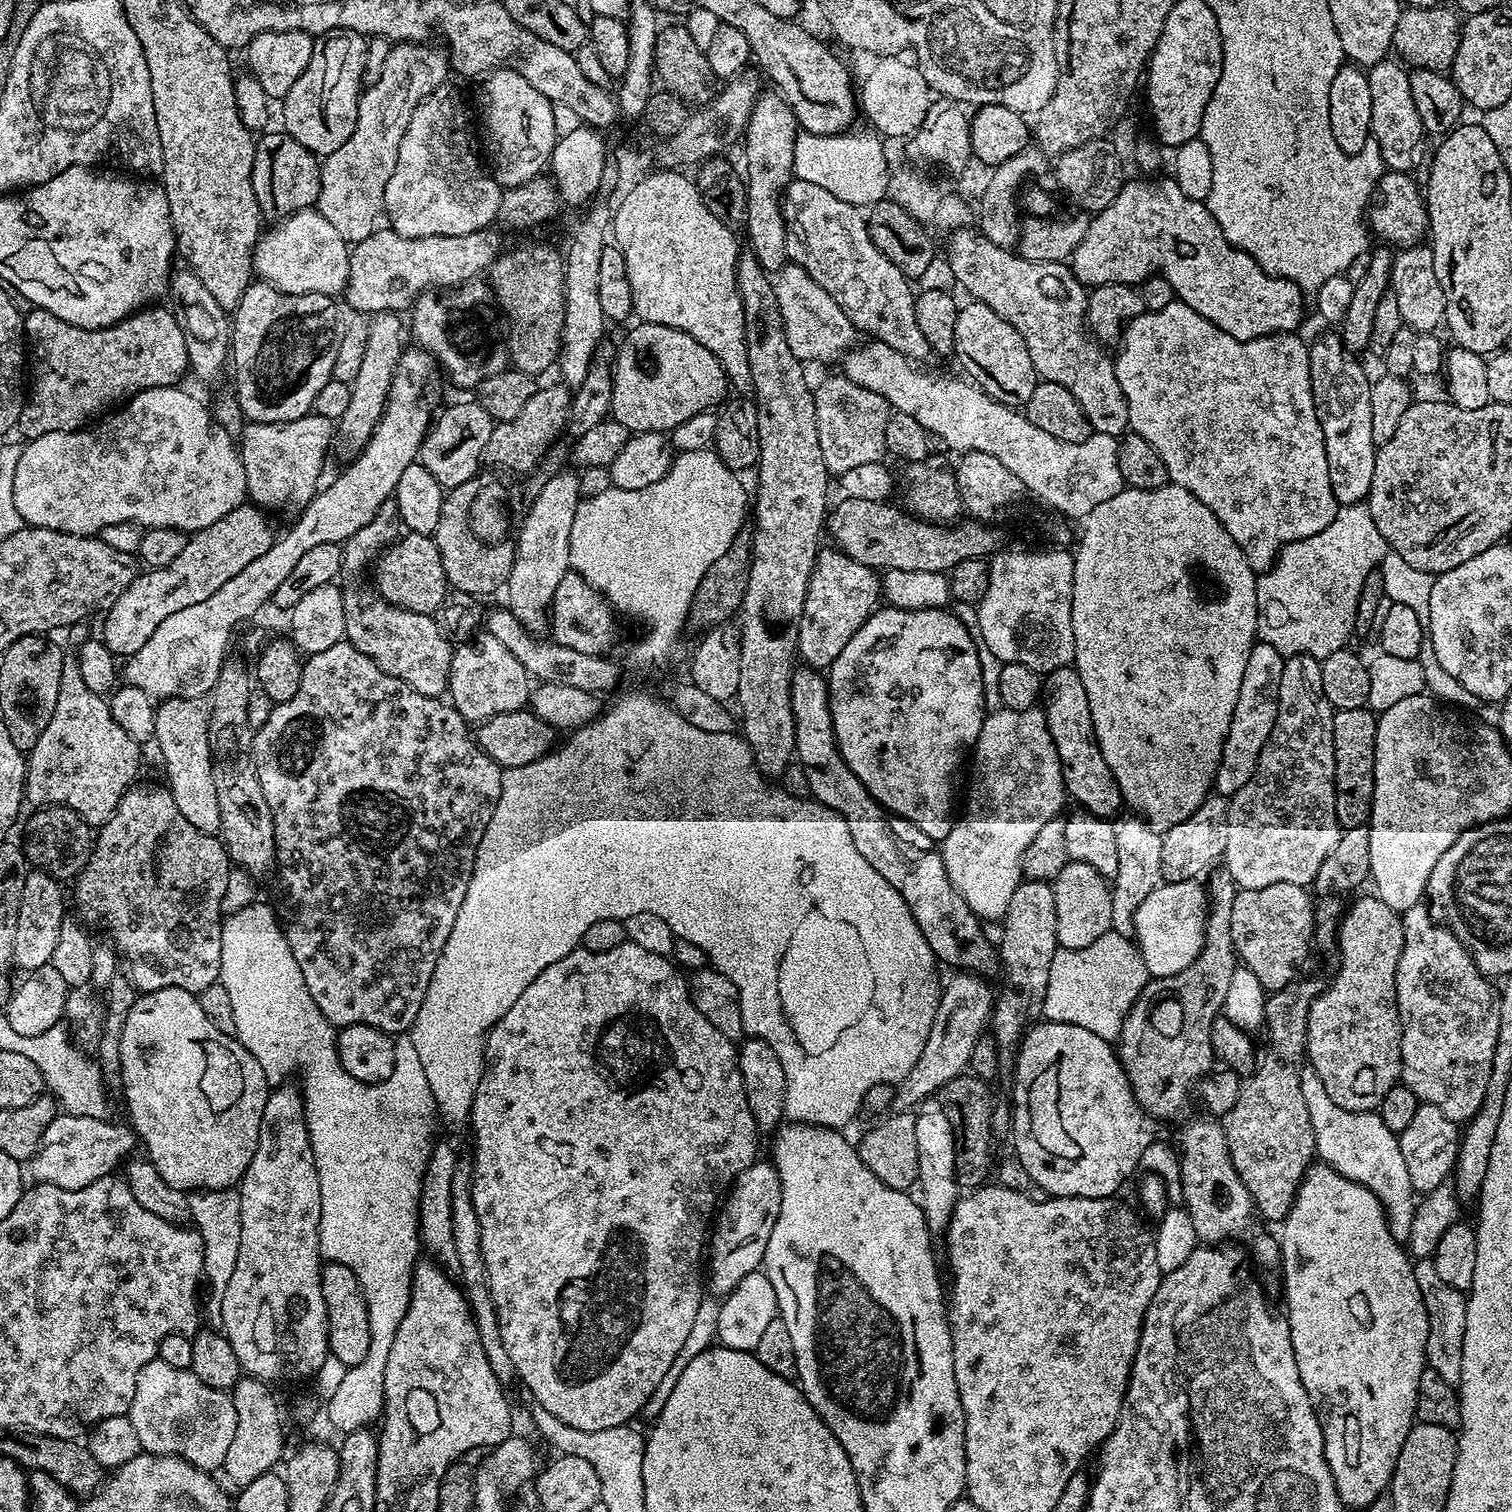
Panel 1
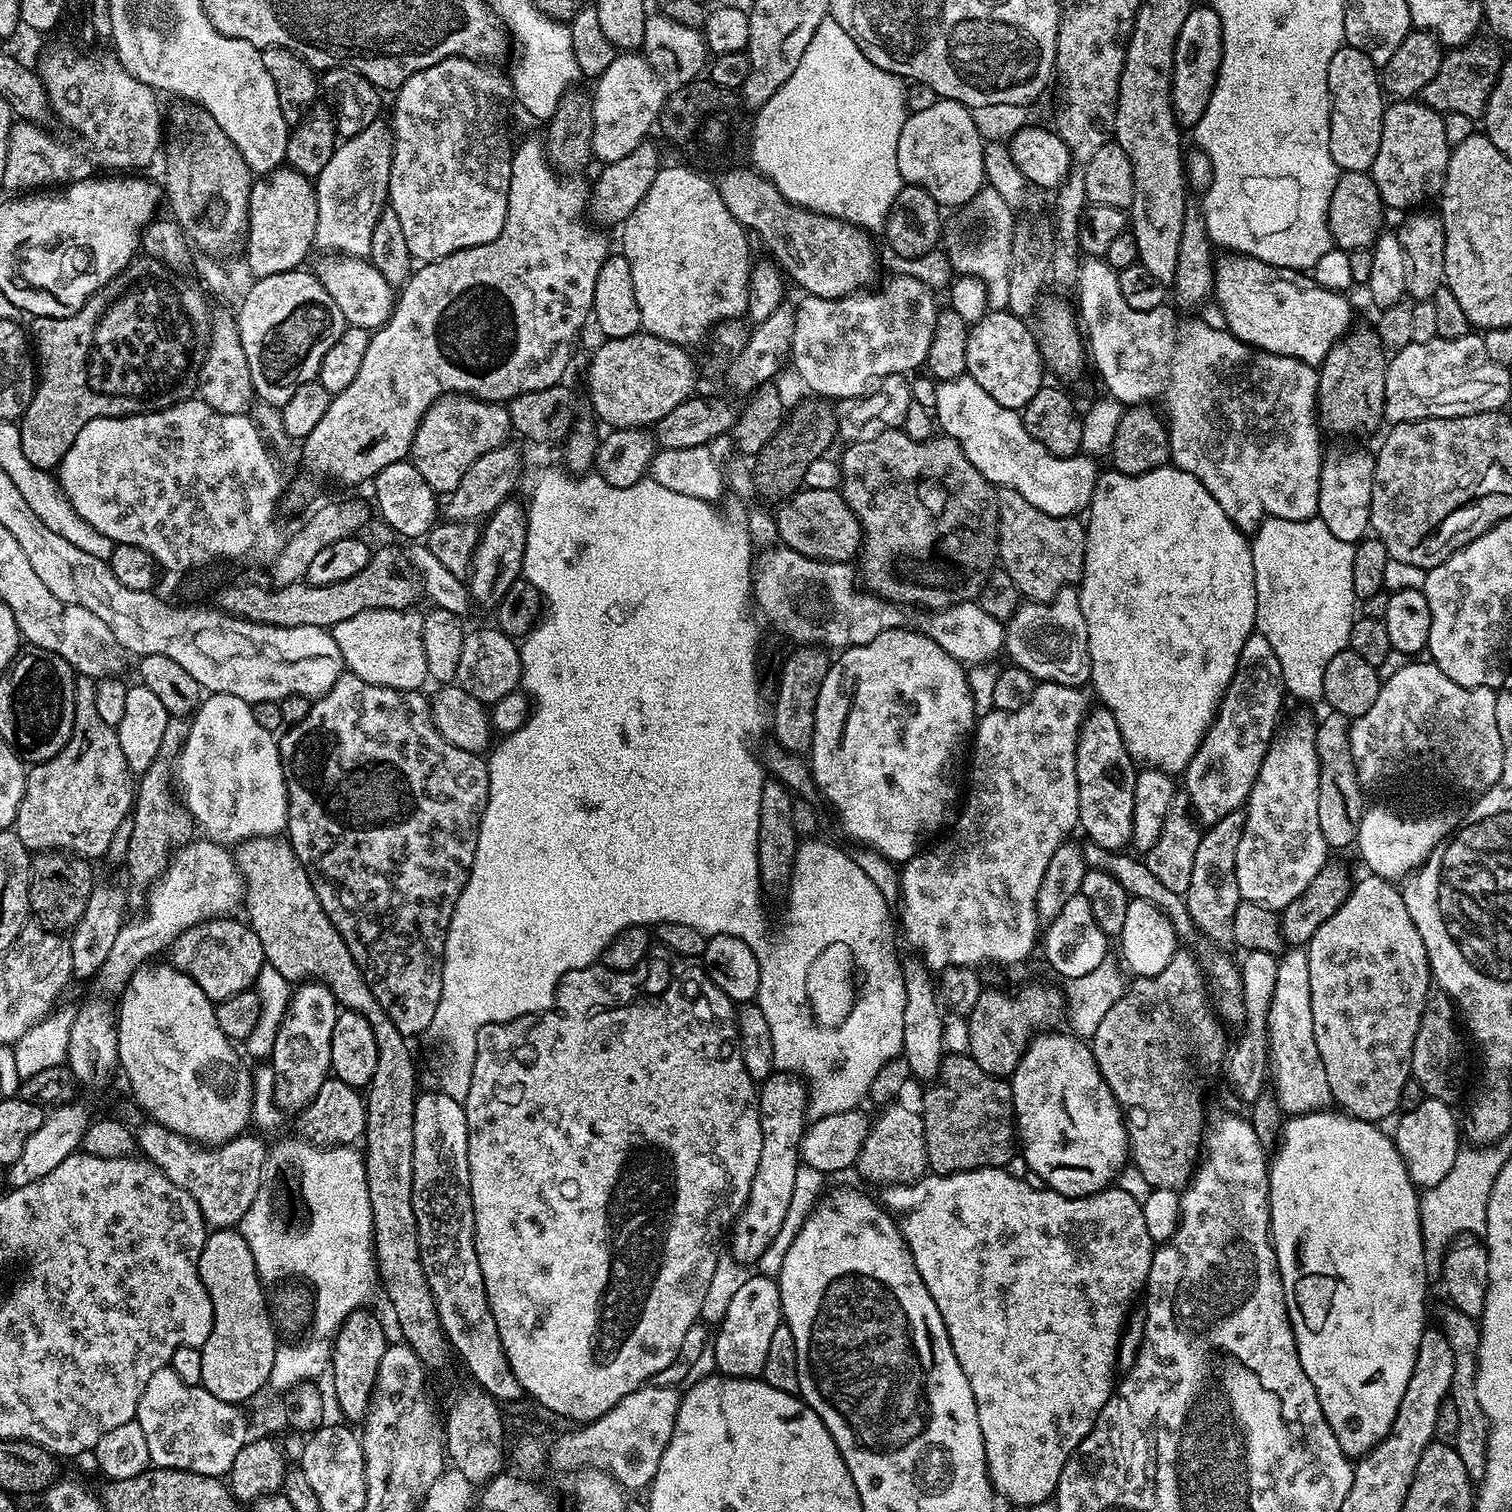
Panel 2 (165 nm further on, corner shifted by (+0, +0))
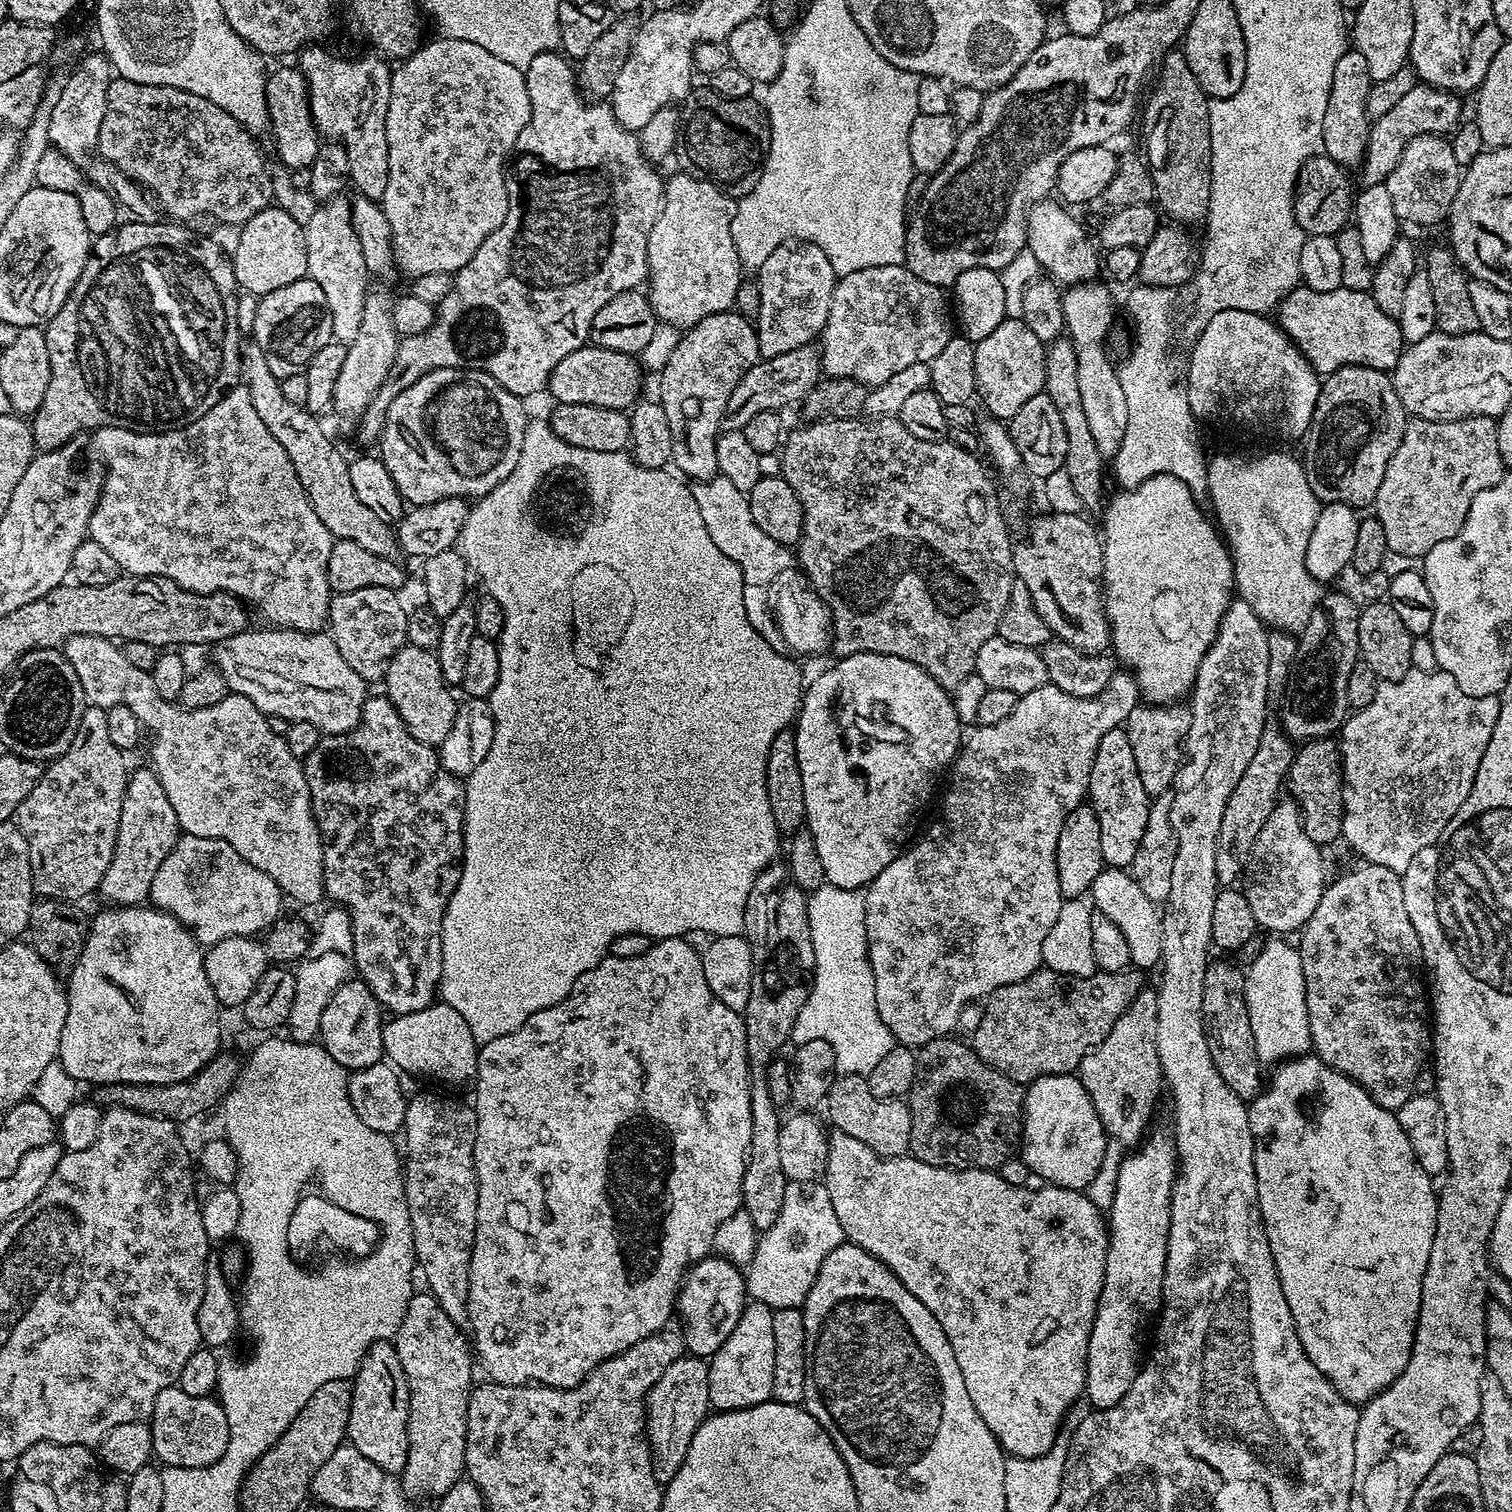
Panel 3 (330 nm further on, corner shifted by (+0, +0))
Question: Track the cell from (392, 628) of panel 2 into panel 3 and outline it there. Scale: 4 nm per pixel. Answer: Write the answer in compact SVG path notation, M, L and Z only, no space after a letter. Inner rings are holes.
M370 586L366 590L350 590L333 595L328 608L328 623L332 641L338 646L338 654L346 658L350 670L366 682L383 681L388 663L399 648L408 643L409 609L390 588Z

